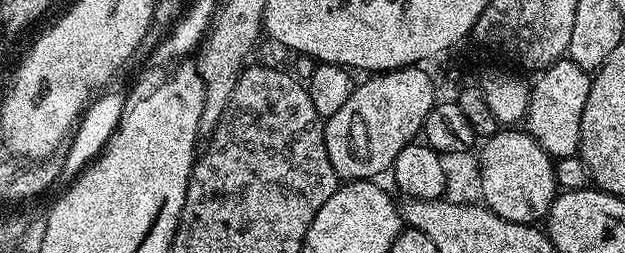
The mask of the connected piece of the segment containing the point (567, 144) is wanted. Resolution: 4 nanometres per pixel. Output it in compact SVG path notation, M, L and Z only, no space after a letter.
M565 56L544 67L537 78L540 79L536 83L533 81L528 91L526 132L553 160L577 156L582 132L582 112L586 108L586 96L590 96L592 74Z

